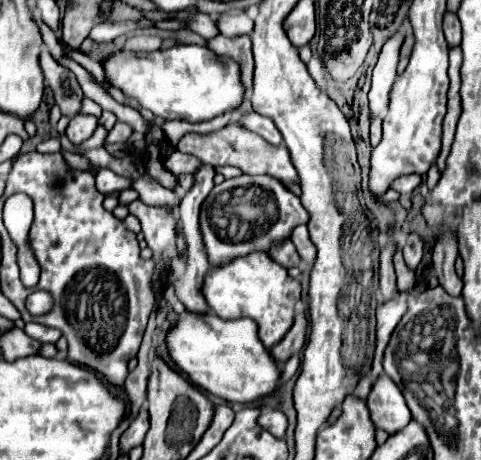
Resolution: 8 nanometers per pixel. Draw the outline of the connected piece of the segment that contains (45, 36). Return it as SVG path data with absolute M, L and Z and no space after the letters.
M38 20L36 23L40 27L42 39L46 48L60 61L60 49L64 49L64 47L60 45L60 41L56 39L54 32L42 20Z

